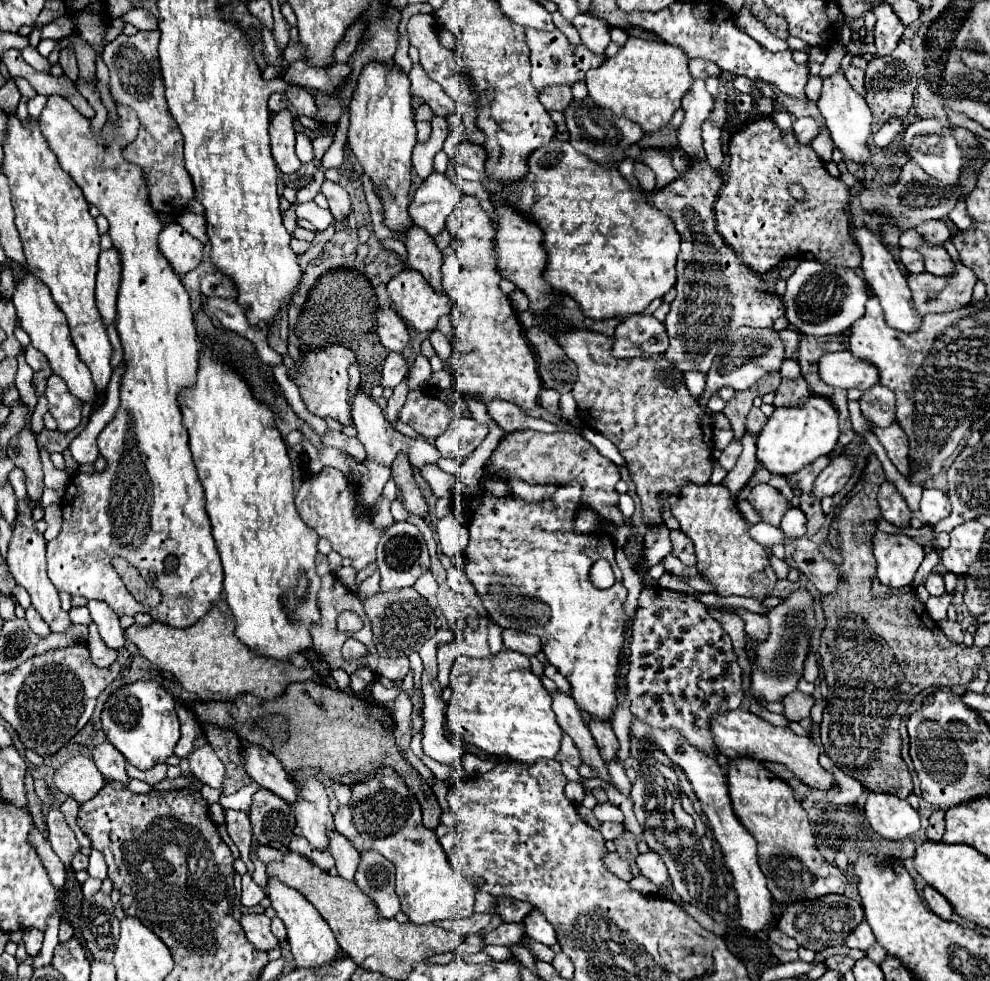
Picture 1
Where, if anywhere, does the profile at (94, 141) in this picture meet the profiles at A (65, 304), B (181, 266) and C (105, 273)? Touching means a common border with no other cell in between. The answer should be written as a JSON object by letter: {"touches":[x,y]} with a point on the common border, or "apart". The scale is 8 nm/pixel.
{"A":{"touches":[60,164]},"B":{"touches":[164,256]},"C":{"touches":[120,280]}}

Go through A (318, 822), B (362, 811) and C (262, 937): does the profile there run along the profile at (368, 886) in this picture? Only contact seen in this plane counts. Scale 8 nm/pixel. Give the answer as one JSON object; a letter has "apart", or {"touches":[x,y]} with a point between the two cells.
{"A":"apart","B":{"touches":[394,872]},"C":"apart"}

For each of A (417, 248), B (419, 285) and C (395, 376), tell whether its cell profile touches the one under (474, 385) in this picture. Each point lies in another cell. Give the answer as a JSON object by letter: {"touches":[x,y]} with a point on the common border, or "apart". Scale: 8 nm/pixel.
{"A":{"touches":[442,272]},"B":{"touches":[450,301]},"C":"apart"}

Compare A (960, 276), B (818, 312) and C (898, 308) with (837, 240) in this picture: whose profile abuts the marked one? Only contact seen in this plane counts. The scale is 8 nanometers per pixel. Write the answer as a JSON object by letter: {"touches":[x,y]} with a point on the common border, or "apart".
{"A":"apart","B":{"touches":[836,263]},"C":{"touches":[856,245]}}

